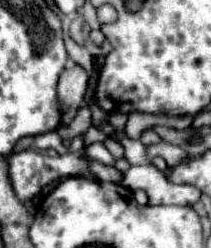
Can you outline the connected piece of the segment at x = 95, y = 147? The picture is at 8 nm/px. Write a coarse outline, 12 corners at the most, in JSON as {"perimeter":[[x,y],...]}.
{"perimeter":[[104,143],[84,147],[88,157],[104,165],[114,165],[116,159]]}

